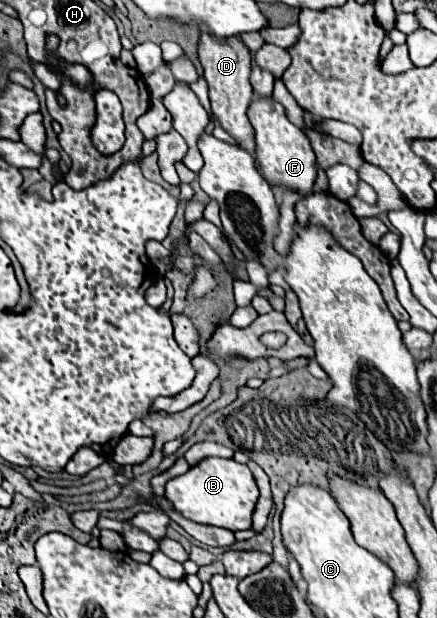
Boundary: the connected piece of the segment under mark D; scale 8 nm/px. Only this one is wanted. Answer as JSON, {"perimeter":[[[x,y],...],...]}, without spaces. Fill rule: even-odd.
{"perimeter":[[[201,28],[201,42],[199,42],[199,60],[205,68],[205,78],[209,84],[209,100],[211,100],[211,110],[215,118],[219,120],[219,126],[231,134],[237,144],[247,150],[249,154],[255,152],[255,136],[253,136],[253,126],[247,118],[247,108],[253,100],[253,90],[249,84],[249,74],[251,74],[251,54],[249,50],[241,44],[239,38],[227,38],[219,40],[205,32]]]}

